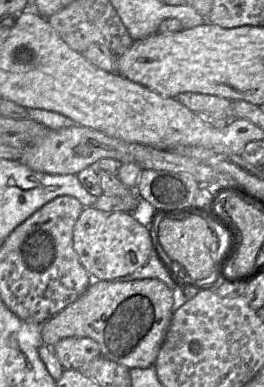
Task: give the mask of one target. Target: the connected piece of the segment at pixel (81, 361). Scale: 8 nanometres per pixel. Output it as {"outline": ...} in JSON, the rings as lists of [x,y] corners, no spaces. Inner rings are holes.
{"outline":[[[70,337],[52,347],[64,369],[81,370],[89,362],[101,356],[99,344],[88,337]]]}

